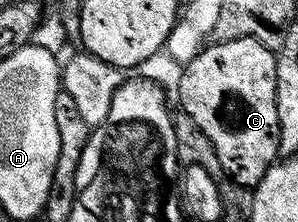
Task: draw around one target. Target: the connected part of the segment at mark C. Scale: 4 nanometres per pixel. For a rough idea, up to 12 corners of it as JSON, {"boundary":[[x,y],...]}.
{"boundary":[[221,39],[183,64],[179,106],[220,171],[277,162],[276,57]]}

